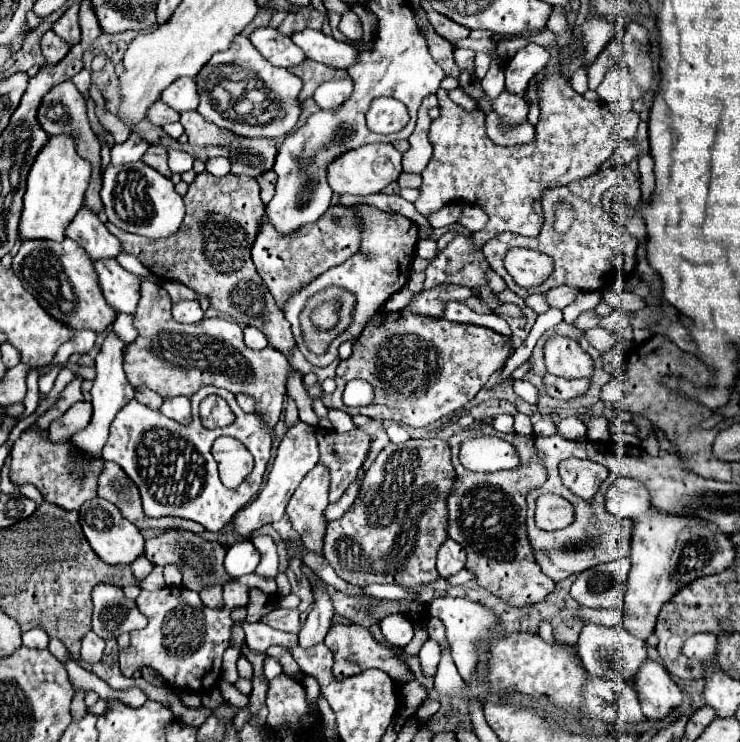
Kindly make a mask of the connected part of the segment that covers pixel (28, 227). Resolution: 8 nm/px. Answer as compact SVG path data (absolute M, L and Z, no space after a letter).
M52 136L44 150L38 154L24 194L24 210L18 226L20 240L54 240L66 238L66 228L82 208L82 198L90 182L90 164L76 154L74 140L70 136Z

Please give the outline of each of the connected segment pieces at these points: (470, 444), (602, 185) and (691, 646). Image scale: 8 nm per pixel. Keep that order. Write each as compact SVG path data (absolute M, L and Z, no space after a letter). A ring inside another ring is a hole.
M480 436L462 442L460 462L466 470L474 472L516 470L520 466L516 450L496 436Z
M628 166L616 168L616 170L600 170L598 174L586 178L582 182L576 182L576 184L570 184L570 186L564 186L564 188L548 190L542 196L542 208L544 208L542 232L536 238L526 238L526 236L518 236L518 234L500 234L498 238L492 238L484 246L484 254L486 254L486 260L488 260L490 268L498 276L502 276L506 286L514 294L518 294L520 298L528 298L530 294L546 294L550 288L564 286L564 284L572 286L572 288L578 288L580 291L601 291L611 288L612 282L619 279L624 282L625 287L631 277L632 266L636 264L634 262L636 238L624 234L622 228L616 228L619 225L624 226L624 221L627 218L620 218L612 212L612 198L618 196L616 186L624 186L624 184L636 184L636 176ZM556 204L568 204L575 211L574 222L568 228L568 232L554 232L552 234ZM516 246L518 248L532 248L532 250L538 250L538 252L544 252L544 254L552 256L554 272L542 286L536 286L532 290L520 288L520 286L516 286L512 276L506 272L502 260L504 260L506 252L510 248L516 248ZM626 268L628 268L627 278Z
M694 634L684 644L684 654L692 658L710 658L718 648L718 638L714 634Z

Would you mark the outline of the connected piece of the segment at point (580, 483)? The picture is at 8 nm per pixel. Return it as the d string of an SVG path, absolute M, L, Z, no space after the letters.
M570 458L560 464L560 478L562 478L564 486L584 500L590 500L596 494L596 492L592 492L594 478L596 478L594 464L596 462L578 460L578 458Z

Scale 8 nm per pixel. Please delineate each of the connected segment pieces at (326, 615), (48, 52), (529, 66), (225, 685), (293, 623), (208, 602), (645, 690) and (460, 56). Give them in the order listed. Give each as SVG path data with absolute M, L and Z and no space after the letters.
M318 580L318 584L312 588L312 594L314 594L314 608L312 612L308 614L302 630L298 632L298 638L300 638L300 646L304 648L310 648L314 646L316 642L322 642L328 628L330 628L330 620L334 616L334 606L332 606L332 600L330 596L326 594L326 588L324 584Z
M52 30L44 34L44 38L42 38L42 44L40 44L40 46L42 46L42 54L44 54L44 58L46 58L48 66L58 64L58 62L68 54L68 50L72 48L72 44L70 44L70 42L66 42L66 40L58 38Z
M528 44L526 48L522 48L514 58L504 64L506 90L524 96L528 82L546 66L548 58L550 54L538 44Z
M220 680L220 682L218 682L218 688L220 688L220 692L222 692L222 696L224 696L224 700L226 700L228 704L238 706L238 708L246 708L246 706L248 706L248 698L246 698L244 694L240 694L240 692L234 688L234 684L230 684L228 680Z
M276 608L272 610L266 618L262 618L264 624L276 628L276 630L286 630L286 632L298 632L300 630L300 618L298 610L286 610L286 608Z
M212 586L210 590L202 590L200 598L208 608L222 608L222 586Z
M652 660L642 664L642 670L632 682L632 688L638 692L644 716L650 720L662 720L670 716L670 712L684 702L682 690L666 672L666 668Z
M464 48L454 51L454 60L461 70L474 70L475 56L472 50L464 50Z

